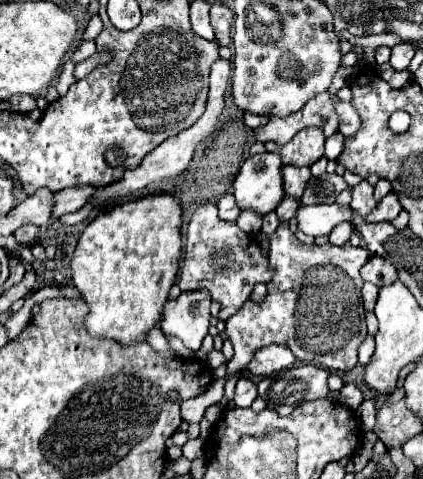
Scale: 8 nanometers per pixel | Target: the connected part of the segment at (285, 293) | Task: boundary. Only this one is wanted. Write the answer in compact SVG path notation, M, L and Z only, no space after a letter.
M279 222L277 230L271 234L269 266L273 270L273 280L267 284L267 298L261 304L249 300L227 320L225 332L235 348L233 358L227 362L227 376L211 382L209 390L201 396L183 400L183 420L199 422L207 406L221 402L227 378L243 370L249 360L253 360L255 352L269 344L285 344L301 362L315 362L327 370L351 370L357 364L359 344L367 336L361 300L363 280L359 276L359 270L367 260L369 252L361 246L303 244L289 230L289 222Z

